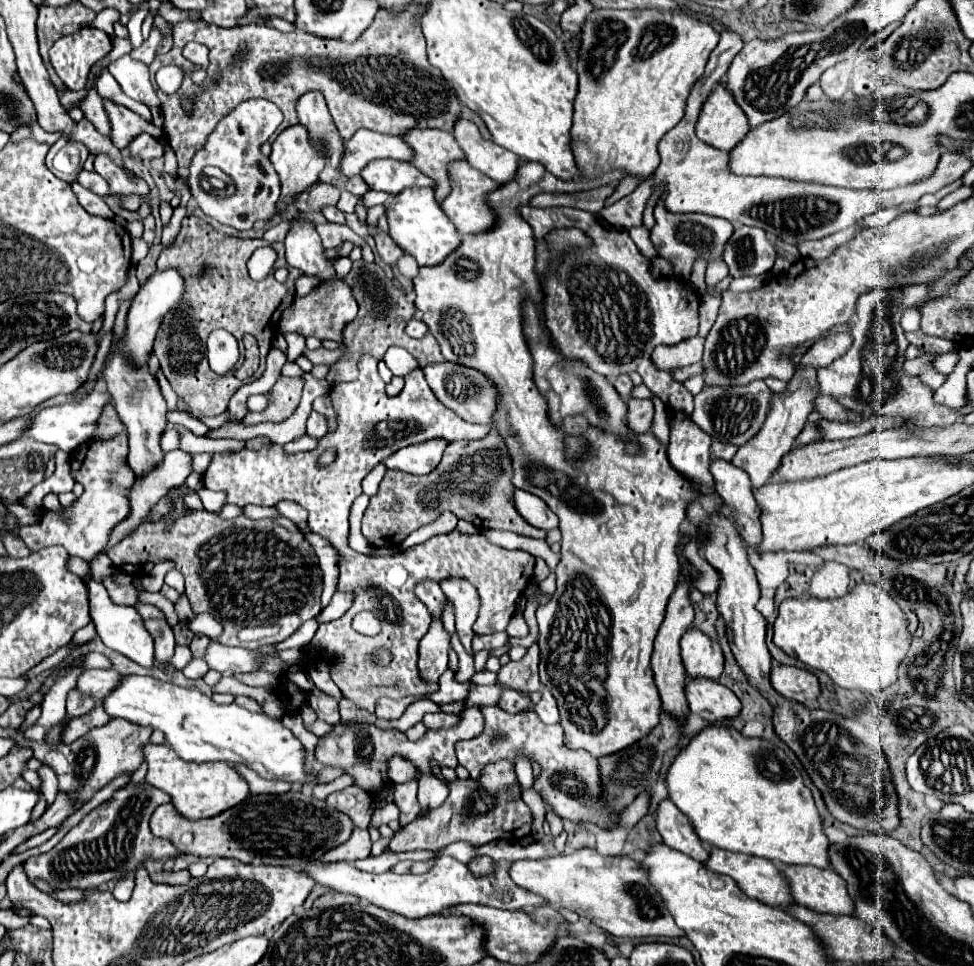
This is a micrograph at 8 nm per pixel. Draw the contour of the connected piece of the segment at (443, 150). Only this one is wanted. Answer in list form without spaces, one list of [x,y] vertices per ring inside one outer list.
[[[415,128],[403,138],[415,150],[415,158],[411,164],[415,164],[419,170],[423,170],[429,178],[437,182],[435,196],[439,202],[443,202],[451,190],[447,166],[455,160],[465,160],[457,140],[451,132],[435,128]]]

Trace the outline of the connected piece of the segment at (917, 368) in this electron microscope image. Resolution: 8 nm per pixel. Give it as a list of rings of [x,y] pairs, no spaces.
[[[921,354],[919,358],[915,360],[907,360],[905,362],[905,372],[911,374],[911,376],[917,376],[921,378],[921,382],[925,382],[927,386],[931,386],[933,390],[937,390],[943,382],[945,382],[945,374],[939,374],[935,368],[933,368],[933,360],[935,360],[935,354]]]

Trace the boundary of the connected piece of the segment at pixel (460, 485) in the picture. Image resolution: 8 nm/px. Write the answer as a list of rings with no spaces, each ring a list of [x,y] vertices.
[[[495,430],[483,440],[447,444],[439,468],[427,476],[411,476],[401,470],[387,470],[385,478],[381,480],[379,492],[371,496],[373,502],[363,516],[365,530],[369,530],[367,542],[375,548],[399,546],[413,530],[433,522],[445,510],[451,510],[453,514],[457,514],[457,518],[473,522],[481,530],[495,528],[531,538],[545,538],[545,530],[529,526],[515,510],[515,488],[511,484],[511,474],[511,458],[507,454],[503,438]]]

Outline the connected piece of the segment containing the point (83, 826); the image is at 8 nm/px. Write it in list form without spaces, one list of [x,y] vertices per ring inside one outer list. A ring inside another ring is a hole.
[[[147,782],[127,784],[117,790],[107,802],[89,812],[77,826],[73,826],[63,840],[41,856],[33,856],[25,862],[25,872],[29,880],[41,878],[55,888],[81,888],[91,890],[103,882],[119,880],[121,876],[133,872],[145,856],[157,860],[161,856],[177,858],[183,852],[177,850],[169,840],[155,838],[149,830],[149,818],[153,810],[165,802],[171,802],[169,794],[149,786]]]

